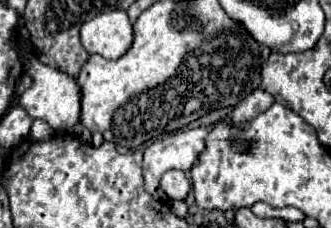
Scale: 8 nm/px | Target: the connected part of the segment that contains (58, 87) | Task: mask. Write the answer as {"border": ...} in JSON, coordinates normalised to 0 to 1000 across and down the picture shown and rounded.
{"border":[[[94,246],[94,263],[76,289],[76,316],[100,342],[100,377],[82,386],[57,421],[57,465],[100,518],[100,526],[136,526],[160,570],[215,570],[239,535],[239,439],[245,404],[227,360],[227,333],[190,325],[178,307],[160,307],[148,289],[130,289],[118,263]]]}

